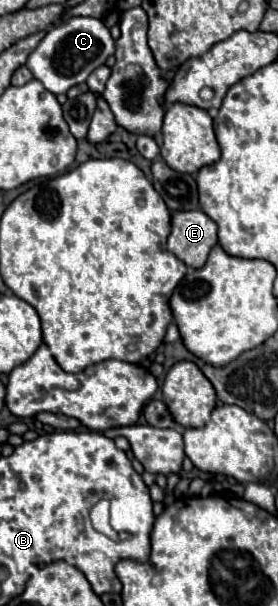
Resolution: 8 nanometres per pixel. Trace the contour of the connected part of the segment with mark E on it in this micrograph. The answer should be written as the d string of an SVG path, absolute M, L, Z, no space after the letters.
M202 211L172 213L168 249L188 267L200 269L208 259L208 251L218 243L216 231L216 223Z

